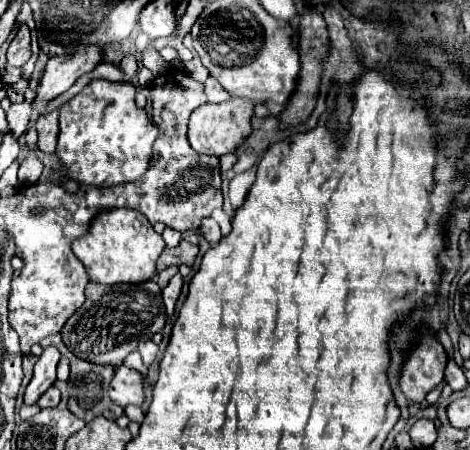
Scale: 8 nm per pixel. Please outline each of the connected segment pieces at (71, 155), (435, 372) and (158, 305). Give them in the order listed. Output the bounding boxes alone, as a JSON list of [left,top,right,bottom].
[[56,81,160,187],[402,333,448,403],[62,279,166,367]]

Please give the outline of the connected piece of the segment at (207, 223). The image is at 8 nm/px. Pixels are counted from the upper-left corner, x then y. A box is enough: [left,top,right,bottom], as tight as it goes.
[200,217,222,245]

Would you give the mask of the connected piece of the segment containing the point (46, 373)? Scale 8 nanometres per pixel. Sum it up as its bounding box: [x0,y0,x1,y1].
[24,347,60,405]

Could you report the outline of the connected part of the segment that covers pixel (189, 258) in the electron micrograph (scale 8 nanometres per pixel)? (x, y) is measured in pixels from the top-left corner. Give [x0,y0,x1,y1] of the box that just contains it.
[156,241,198,271]

